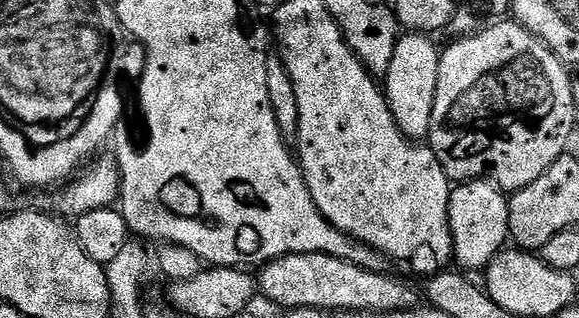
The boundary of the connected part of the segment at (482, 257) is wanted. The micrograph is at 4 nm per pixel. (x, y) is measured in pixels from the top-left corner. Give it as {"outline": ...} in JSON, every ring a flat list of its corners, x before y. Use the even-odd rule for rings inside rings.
{"outline":[[492,181,458,184,449,194,449,226,453,236,453,257,462,265,458,266,465,271,484,271,510,240,509,197]]}

